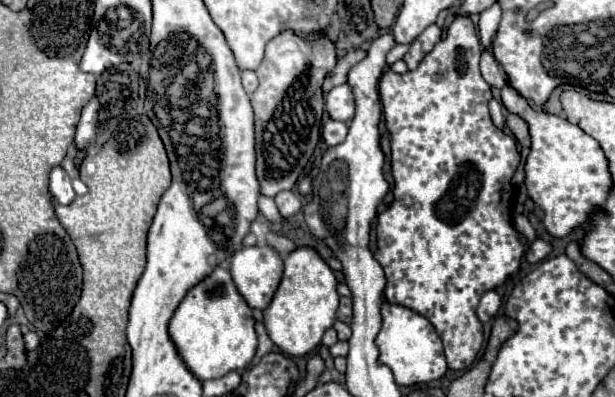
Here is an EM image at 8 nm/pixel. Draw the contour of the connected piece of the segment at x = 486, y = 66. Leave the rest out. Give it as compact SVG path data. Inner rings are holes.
M484 51L480 59L480 71L484 80L491 86L501 89L507 82L505 75L493 55Z

